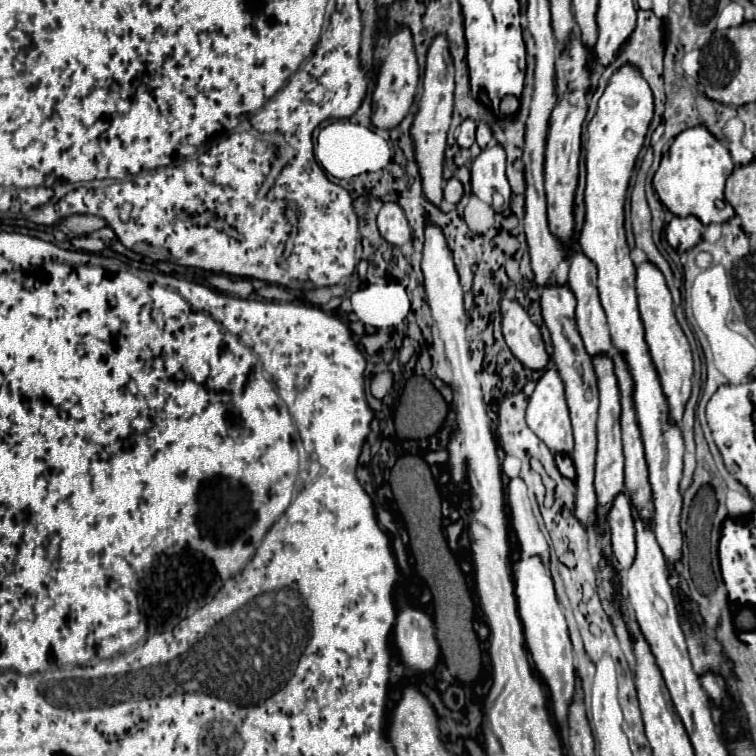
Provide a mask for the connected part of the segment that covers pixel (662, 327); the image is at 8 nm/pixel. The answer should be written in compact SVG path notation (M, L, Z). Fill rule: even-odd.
M643 262L637 266L637 300L639 300L641 320L645 324L645 340L649 346L649 354L651 354L655 370L661 378L663 394L669 402L669 422L679 424L683 418L683 412L685 412L685 404L691 396L691 378L693 378L691 346L673 314L671 292L665 284L665 278L659 272L659 268L653 266L651 262Z

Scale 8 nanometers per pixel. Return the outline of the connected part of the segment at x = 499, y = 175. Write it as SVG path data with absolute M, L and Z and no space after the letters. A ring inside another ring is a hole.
M499 144L481 150L471 168L473 194L483 202L491 204L496 213L502 213L509 206L511 188L505 178L505 152Z

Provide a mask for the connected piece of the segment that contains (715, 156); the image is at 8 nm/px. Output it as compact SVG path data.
M695 126L683 130L675 138L669 152L661 160L659 170L653 176L653 188L663 206L675 216L697 216L703 222L703 226L713 222L723 224L735 216L735 210L731 206L719 210L715 202L723 200L725 180L729 178L733 168L735 166L727 148L715 136L711 136L707 128Z

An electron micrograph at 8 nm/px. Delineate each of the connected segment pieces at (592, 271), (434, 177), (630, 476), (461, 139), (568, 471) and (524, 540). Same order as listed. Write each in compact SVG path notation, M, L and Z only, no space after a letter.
M577 252L573 256L571 268L569 268L569 288L573 290L575 298L577 298L577 310L575 310L575 320L577 320L577 328L579 334L583 338L585 350L589 356L593 354L611 354L613 352L613 344L609 338L609 328L607 328L607 318L603 312L603 306L599 302L599 294L597 294L597 268L595 264L581 252Z
M439 36L433 40L429 52L427 52L427 66L425 66L425 78L423 78L423 96L411 126L411 138L415 146L415 162L419 166L423 194L433 206L441 206L443 200L443 152L445 152L445 138L451 124L453 114L453 60L449 54L449 44L445 36Z
M613 354L613 366L617 370L617 384L621 386L621 438L623 438L623 456L625 456L625 496L631 500L631 506L641 510L641 518L649 518L649 528L653 528L653 490L649 490L649 470L645 470L645 450L641 450L641 434L637 434L637 414L633 414L633 398L629 398L629 390L633 390L633 382L629 382L629 370L625 370L625 358L621 354Z
M465 120L461 124L461 132L457 136L457 144L461 148L471 148L475 144L475 128L477 128L477 124L473 120Z
M555 454L555 464L557 464L557 468L559 468L559 472L561 472L561 476L565 476L565 478L569 478L569 480L573 480L575 478L575 466L573 466L573 460L571 460L571 456L567 456L567 454Z
M513 478L509 482L509 502L511 502L511 522L521 542L521 554L541 554L541 562L549 566L549 546L537 528L537 520L531 512L527 486L523 484L523 480Z

